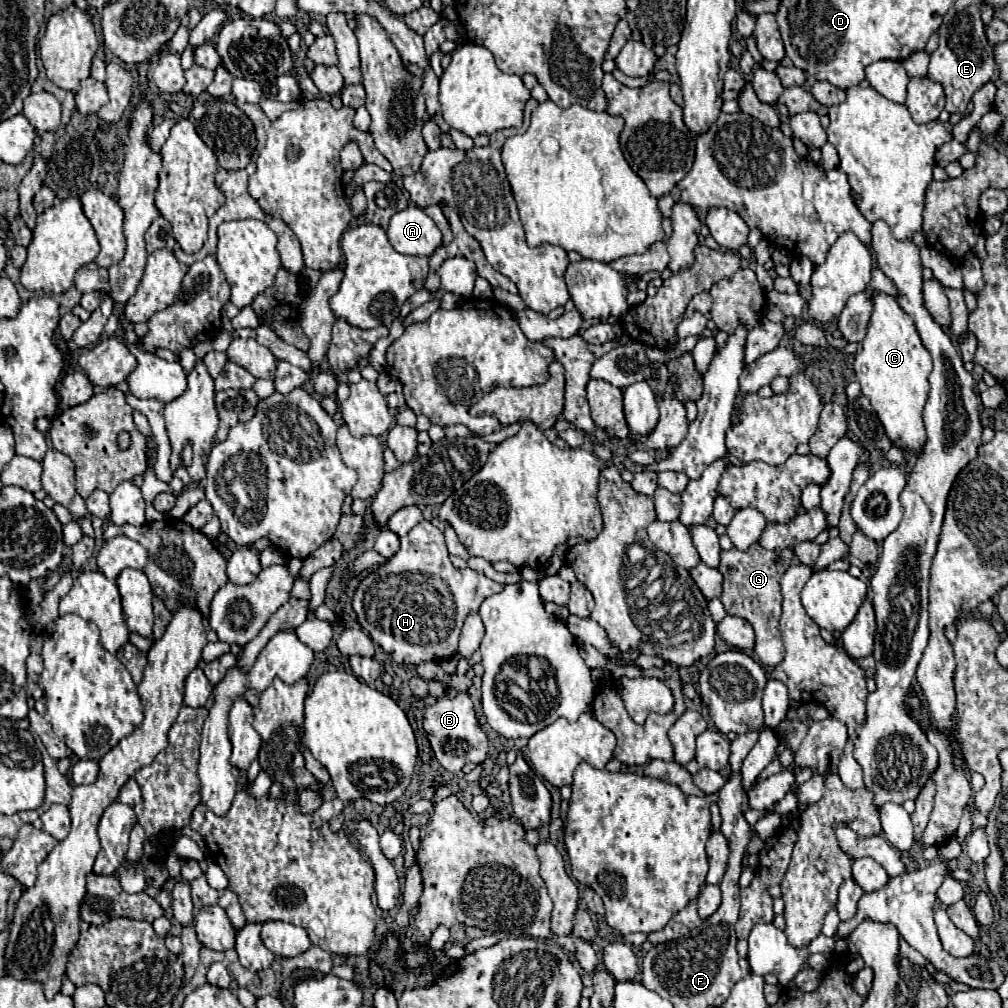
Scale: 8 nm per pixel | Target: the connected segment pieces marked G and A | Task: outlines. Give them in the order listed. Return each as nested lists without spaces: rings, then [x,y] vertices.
[[[754,543],[746,553],[742,553],[734,547],[730,551],[722,551],[722,555],[720,555],[718,571],[724,575],[724,591],[722,591],[720,601],[724,605],[724,611],[728,615],[746,619],[754,627],[754,631],[756,631],[754,653],[770,669],[774,669],[784,659],[784,645],[782,645],[780,631],[778,631],[780,605],[782,605],[780,577],[790,567],[792,559],[794,559],[792,549],[766,551],[758,543]]]
[[[408,205],[404,211],[400,213],[394,213],[390,217],[390,223],[386,227],[386,235],[392,243],[392,247],[398,251],[398,253],[404,253],[404,255],[420,255],[420,257],[430,257],[440,245],[442,245],[442,233],[440,229],[436,227],[436,223],[424,213],[424,209],[420,209],[418,205]]]

